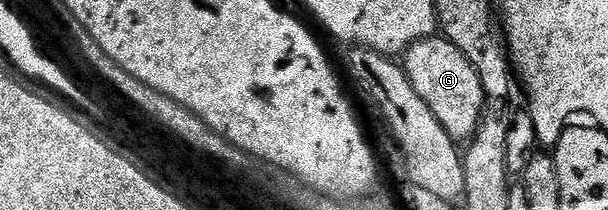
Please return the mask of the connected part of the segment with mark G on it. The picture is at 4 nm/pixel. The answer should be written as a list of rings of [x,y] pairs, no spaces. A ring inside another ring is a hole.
[[[432,37],[419,39],[405,52],[405,70],[413,89],[433,109],[433,117],[456,141],[467,141],[475,134],[475,130],[485,114],[485,96],[481,79],[477,77],[477,69],[448,39]]]

